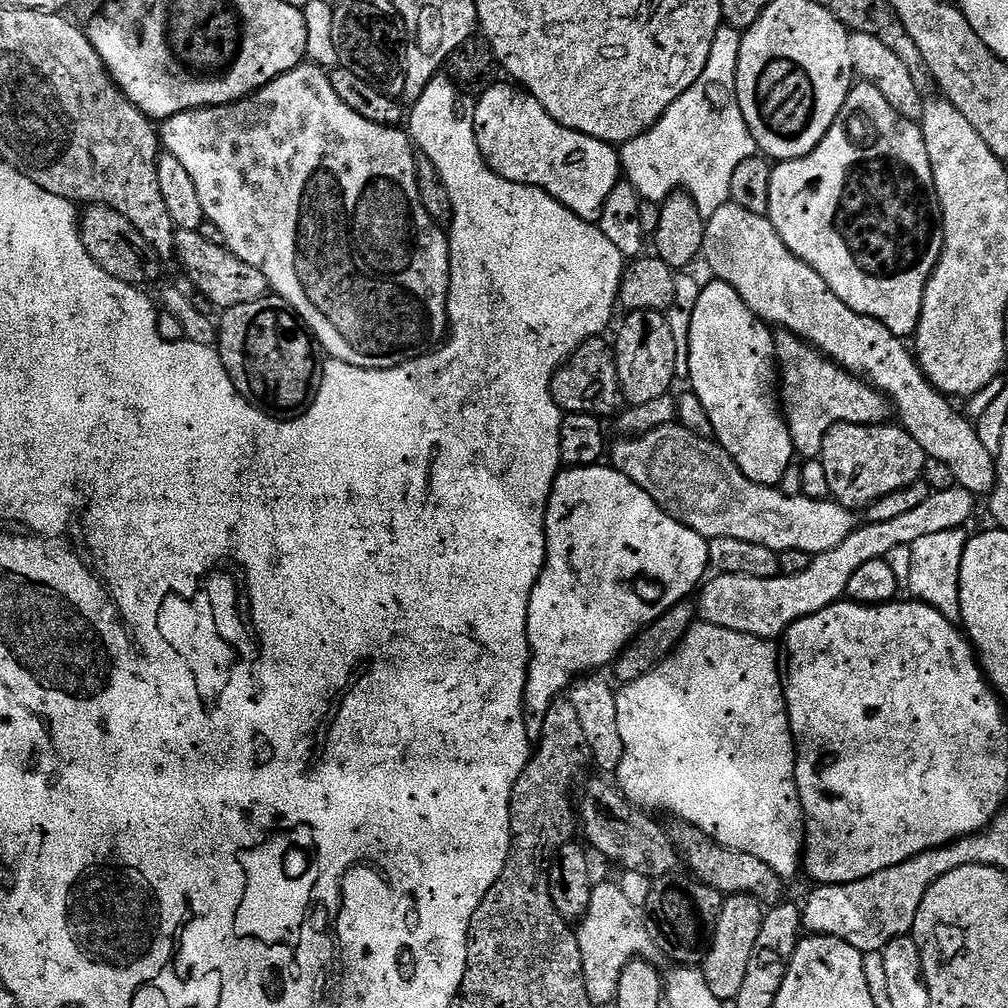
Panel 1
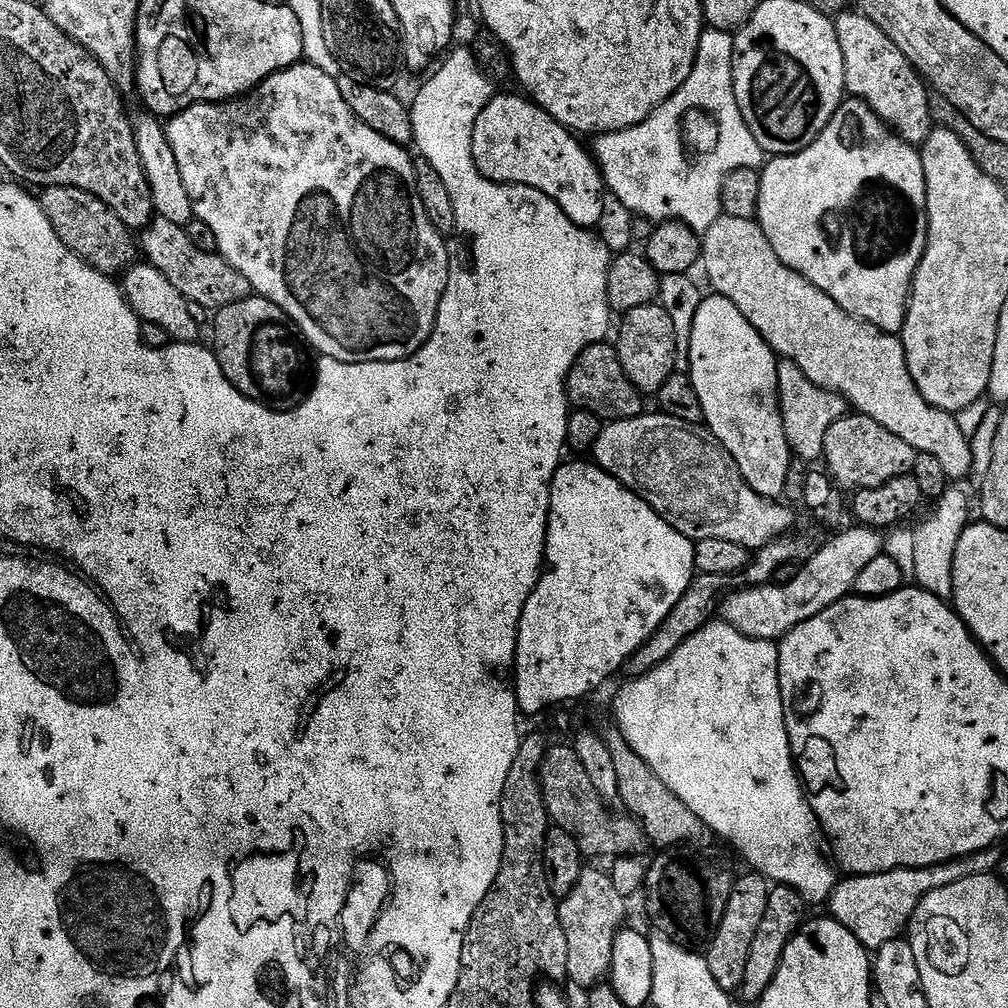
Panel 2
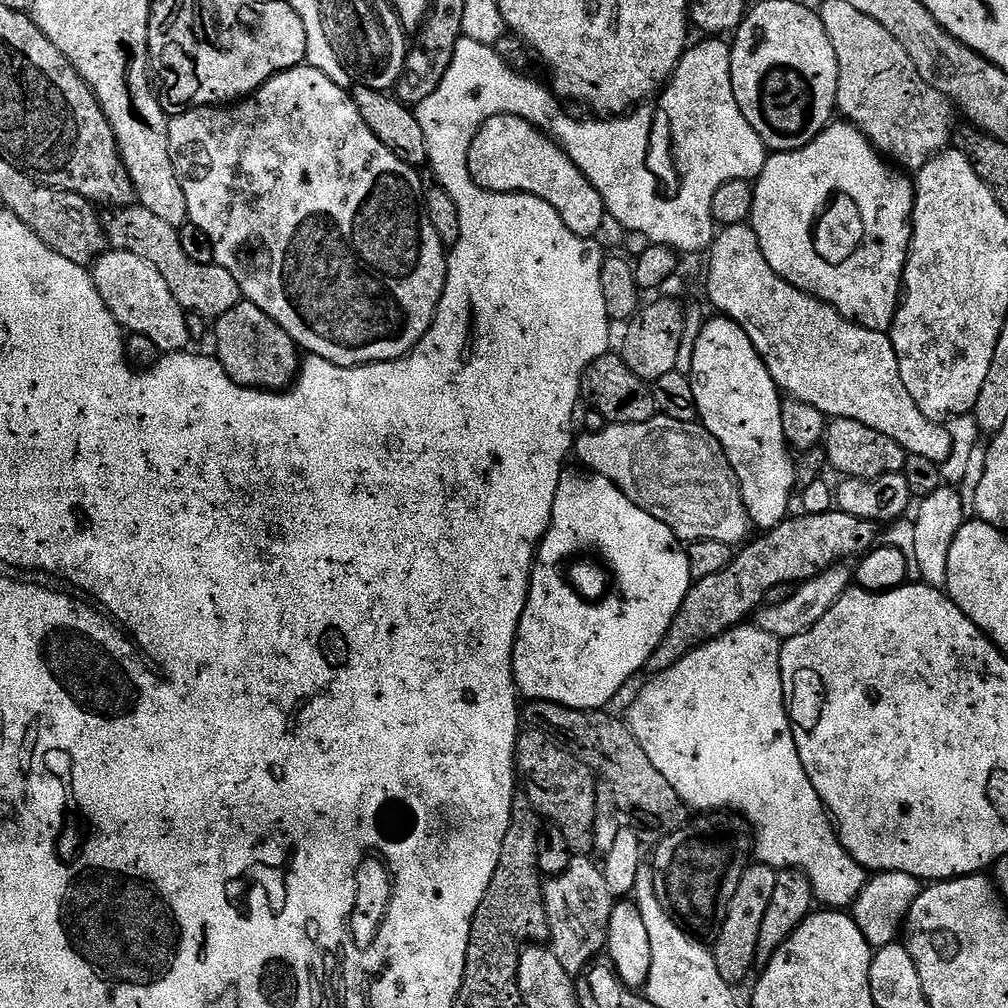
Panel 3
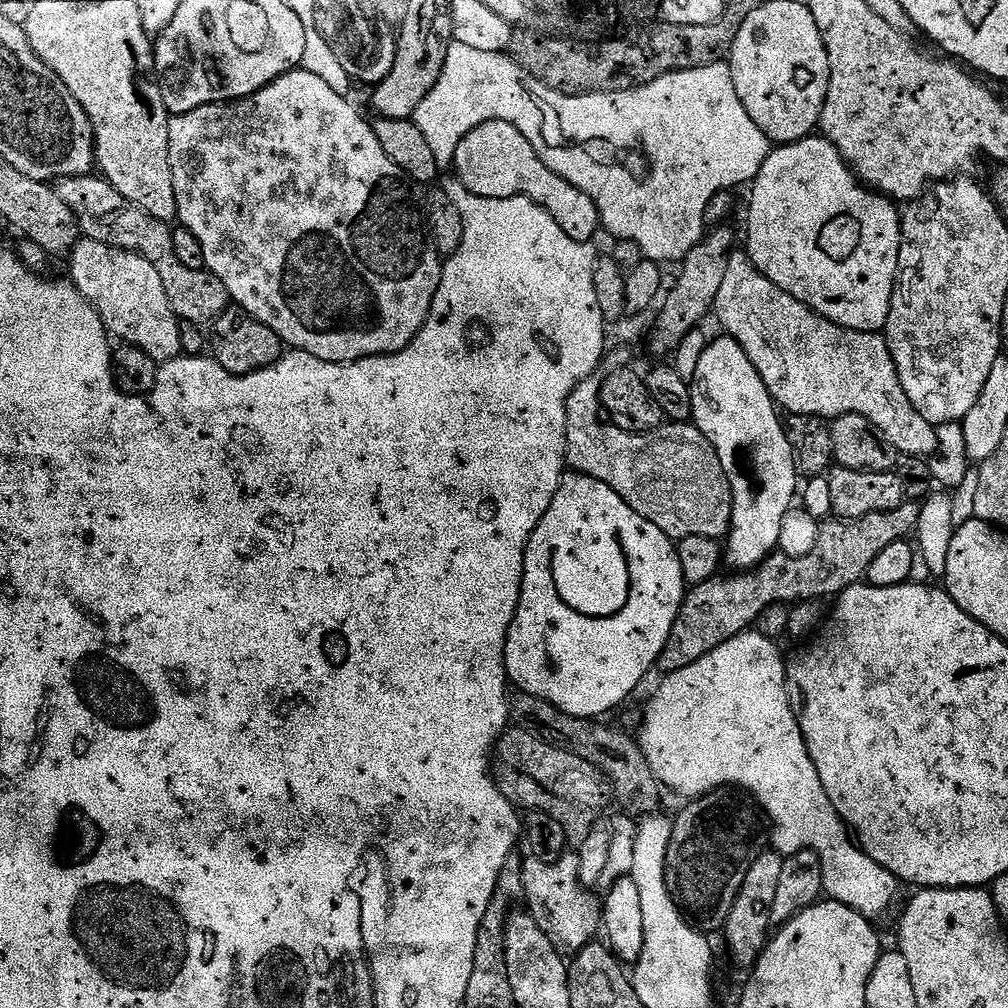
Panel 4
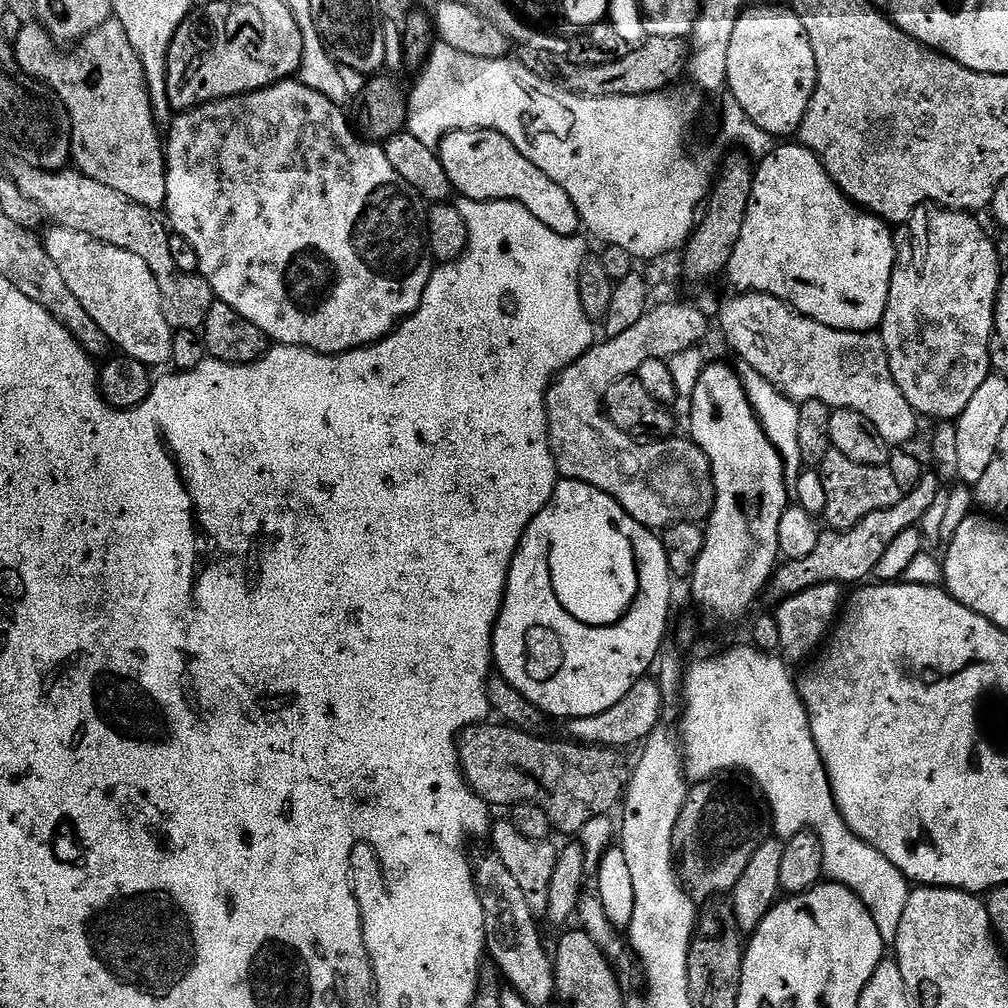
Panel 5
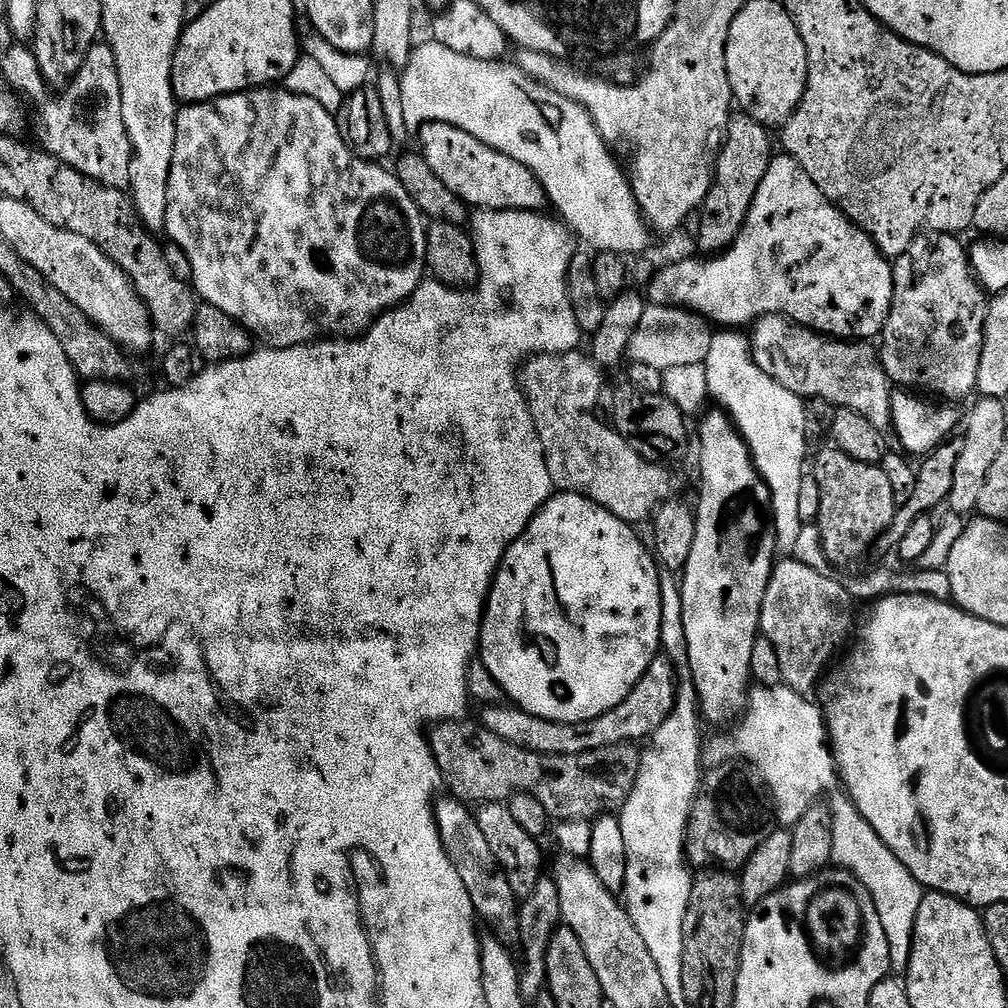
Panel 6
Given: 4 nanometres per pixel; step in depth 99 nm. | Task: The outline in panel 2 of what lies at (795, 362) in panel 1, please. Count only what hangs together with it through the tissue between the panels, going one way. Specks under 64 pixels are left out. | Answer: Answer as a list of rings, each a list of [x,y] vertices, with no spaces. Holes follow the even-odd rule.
[[[789,360],[778,363],[778,390],[780,391],[780,413],[786,430],[786,442],[793,457],[805,462],[819,461],[824,455],[826,430],[842,417],[849,415],[850,405],[836,392],[814,386],[798,366]]]

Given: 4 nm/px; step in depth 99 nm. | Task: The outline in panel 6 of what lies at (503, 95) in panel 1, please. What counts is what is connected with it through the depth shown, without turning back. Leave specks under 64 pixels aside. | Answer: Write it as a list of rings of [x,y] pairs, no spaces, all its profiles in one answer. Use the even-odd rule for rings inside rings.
[[[425,124],[419,129],[419,151],[426,158],[430,170],[458,198],[462,198],[472,210],[511,210],[513,212],[543,213],[549,207],[548,195],[522,162],[514,162],[497,148],[491,148],[476,140],[466,130],[450,124]]]

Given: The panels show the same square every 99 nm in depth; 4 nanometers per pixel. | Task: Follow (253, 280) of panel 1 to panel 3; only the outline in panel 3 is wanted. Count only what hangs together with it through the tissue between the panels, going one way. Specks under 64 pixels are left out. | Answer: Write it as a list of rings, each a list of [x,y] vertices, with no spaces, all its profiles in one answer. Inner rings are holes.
[[[141,206],[118,208],[103,217],[104,234],[113,249],[123,250],[130,254],[138,254],[138,258],[146,258],[162,278],[166,278],[166,286],[170,286],[170,294],[182,305],[185,313],[196,316],[215,318],[226,314],[226,310],[234,310],[242,302],[238,282],[234,282],[234,274],[216,263],[199,264],[186,258],[182,250],[180,233],[174,226],[156,218],[150,210]]]

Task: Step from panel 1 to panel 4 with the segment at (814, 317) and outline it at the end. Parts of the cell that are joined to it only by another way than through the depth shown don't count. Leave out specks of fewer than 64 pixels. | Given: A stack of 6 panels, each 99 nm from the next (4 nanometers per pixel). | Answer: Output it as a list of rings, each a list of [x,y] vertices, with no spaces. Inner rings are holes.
[[[736,250],[728,257],[726,274],[722,277],[722,286],[718,289],[718,298],[714,305],[714,317],[723,331],[733,336],[746,350],[746,358],[754,362],[754,370],[766,382],[772,399],[785,413],[797,416],[819,416],[835,418],[846,414],[858,414],[866,418],[896,448],[897,453],[905,456],[929,457],[937,446],[936,429],[914,406],[898,382],[898,370],[894,358],[888,349],[887,339],[879,332],[855,332],[849,328],[830,322],[825,316],[819,316],[810,310],[798,298],[786,294],[782,286],[774,286],[752,265],[747,251]]]

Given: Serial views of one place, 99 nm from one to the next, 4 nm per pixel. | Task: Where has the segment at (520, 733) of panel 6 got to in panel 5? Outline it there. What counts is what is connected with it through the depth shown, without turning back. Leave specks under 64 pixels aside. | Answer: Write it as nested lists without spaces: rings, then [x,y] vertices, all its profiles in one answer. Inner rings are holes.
[[[652,678],[639,680],[610,710],[602,714],[594,714],[586,718],[567,721],[569,741],[591,746],[593,748],[610,748],[613,750],[625,750],[631,744],[643,745],[648,736],[662,724],[661,716],[664,710],[662,690],[659,689],[657,681]]]

